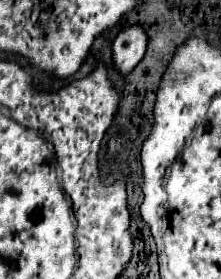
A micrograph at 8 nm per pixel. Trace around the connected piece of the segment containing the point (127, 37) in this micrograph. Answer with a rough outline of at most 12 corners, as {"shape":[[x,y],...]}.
{"shape":[[140,26],[124,28],[112,44],[112,64],[130,74],[146,52]]}

